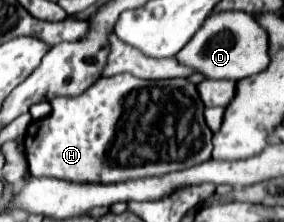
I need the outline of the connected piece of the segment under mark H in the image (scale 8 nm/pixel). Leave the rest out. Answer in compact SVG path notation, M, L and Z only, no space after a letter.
M116 74L110 78L98 78L88 90L84 90L84 94L80 96L60 96L56 100L50 102L52 112L42 118L42 120L34 120L24 136L24 152L28 158L28 170L32 176L58 176L70 182L92 182L92 184L114 184L120 180L136 180L136 178L146 178L146 176L162 176L168 172L176 172L176 170L184 170L196 164L206 162L208 158L212 158L212 130L208 128L206 120L204 120L204 102L200 100L198 94L198 86L188 82L188 78L172 78L172 80L140 80L132 74Z

